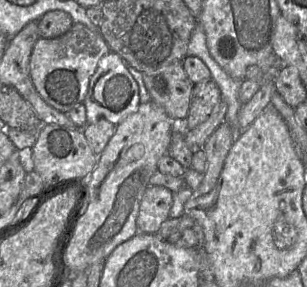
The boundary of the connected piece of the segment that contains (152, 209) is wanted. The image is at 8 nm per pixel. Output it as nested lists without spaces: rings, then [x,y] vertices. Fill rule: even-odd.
[[[149,185],[142,197],[137,216],[139,232],[155,234],[162,223],[169,218],[172,203],[173,193],[170,190]]]

